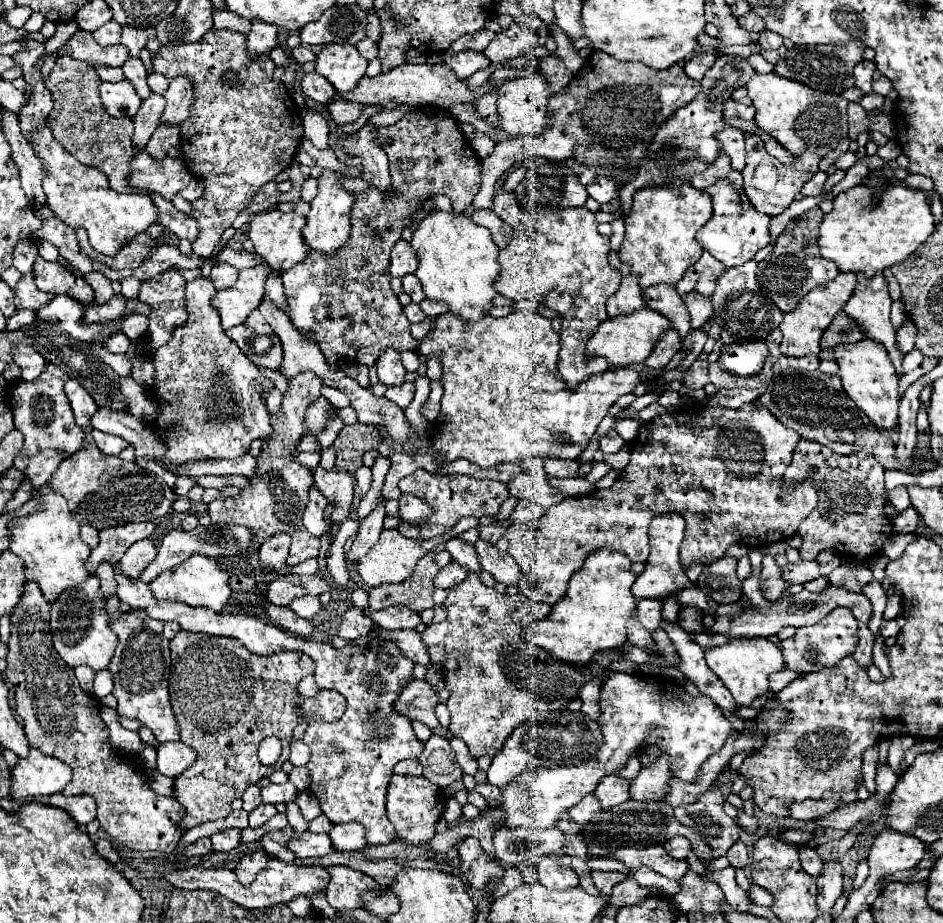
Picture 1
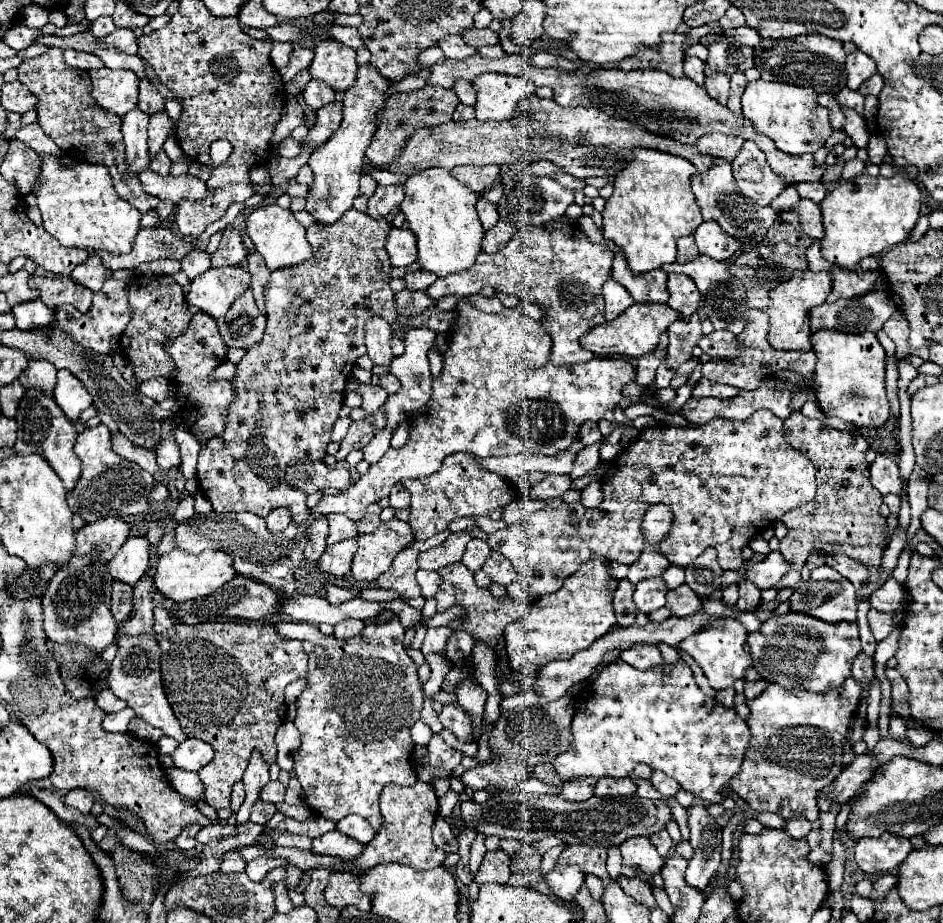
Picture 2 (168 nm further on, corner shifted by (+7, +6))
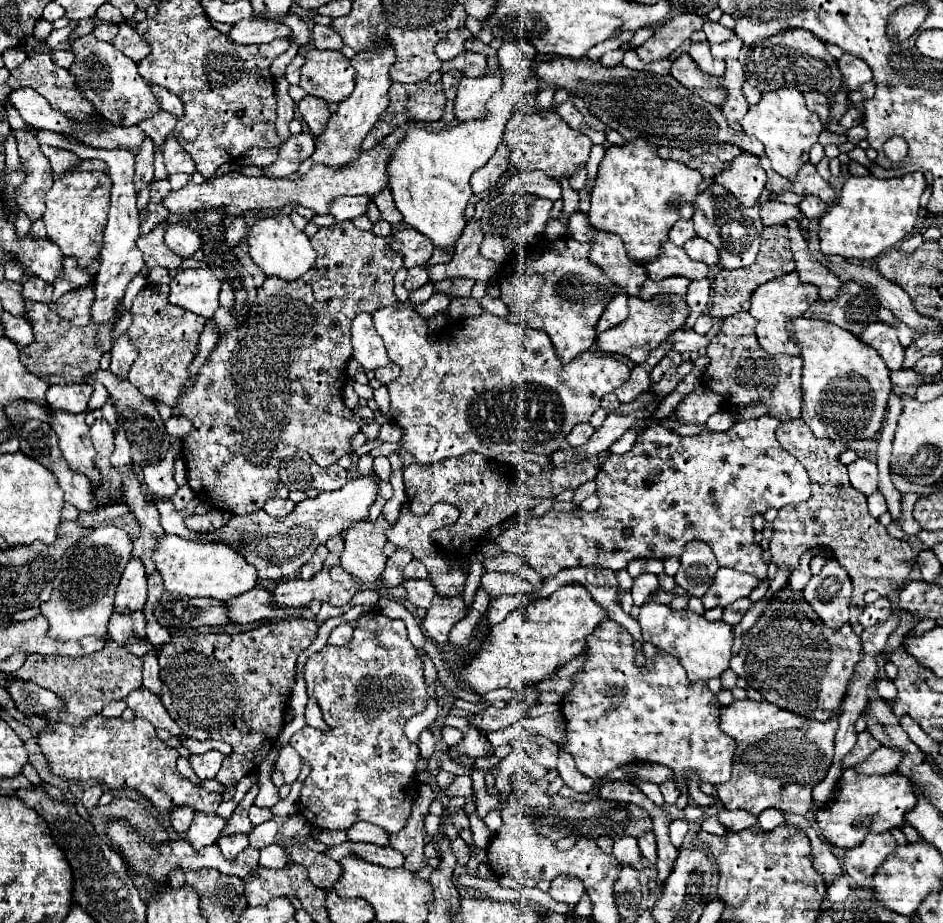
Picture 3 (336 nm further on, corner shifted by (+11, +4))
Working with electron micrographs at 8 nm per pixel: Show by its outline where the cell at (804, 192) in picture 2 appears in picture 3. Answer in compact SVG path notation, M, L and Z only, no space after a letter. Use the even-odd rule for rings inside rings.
M806 195L804 201L800 203L800 209L808 219L820 219L824 215L824 211L828 209L828 205L824 205L824 201L820 197Z

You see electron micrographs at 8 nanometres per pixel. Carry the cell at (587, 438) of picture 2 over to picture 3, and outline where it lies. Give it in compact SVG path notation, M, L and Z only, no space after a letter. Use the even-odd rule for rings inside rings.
M578 423L566 437L566 443L572 445L572 447L582 447L590 437L592 437L592 431L596 431L590 423Z

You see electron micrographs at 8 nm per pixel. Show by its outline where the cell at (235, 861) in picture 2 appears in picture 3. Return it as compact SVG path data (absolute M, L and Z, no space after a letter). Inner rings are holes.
M234 833L234 835L222 835L218 839L218 847L222 849L222 855L226 859L234 859L238 853L242 853L248 847L248 835L246 833Z

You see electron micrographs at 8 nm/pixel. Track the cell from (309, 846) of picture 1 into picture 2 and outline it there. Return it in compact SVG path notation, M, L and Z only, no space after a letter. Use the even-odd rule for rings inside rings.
M328 831L316 839L312 839L312 851L322 853L322 855L338 855L342 859L352 859L362 853L364 845L338 833L338 831Z

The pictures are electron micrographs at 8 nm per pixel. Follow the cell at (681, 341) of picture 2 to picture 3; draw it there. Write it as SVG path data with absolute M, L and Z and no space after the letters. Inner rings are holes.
M700 279L700 281L692 281L688 285L688 293L686 293L686 301L690 307L690 317L686 323L686 329L692 329L694 321L704 313L704 307L708 307L710 303L710 281L708 279Z

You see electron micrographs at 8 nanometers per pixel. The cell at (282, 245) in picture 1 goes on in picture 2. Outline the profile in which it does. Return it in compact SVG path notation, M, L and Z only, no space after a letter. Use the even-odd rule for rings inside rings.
M276 203L254 209L246 219L246 233L254 241L254 249L264 257L268 269L272 269L272 271L304 263L312 257L312 247L304 237L306 229L294 219L290 209L282 209Z

